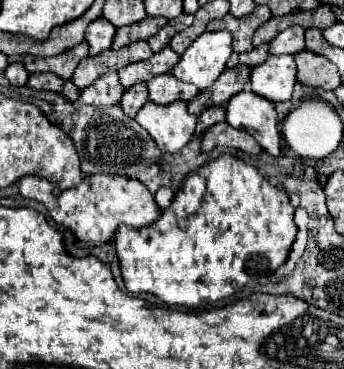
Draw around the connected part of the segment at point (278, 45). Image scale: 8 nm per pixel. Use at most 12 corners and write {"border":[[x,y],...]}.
{"border":[[290,26],[270,42],[270,54],[298,54],[304,28]]}

